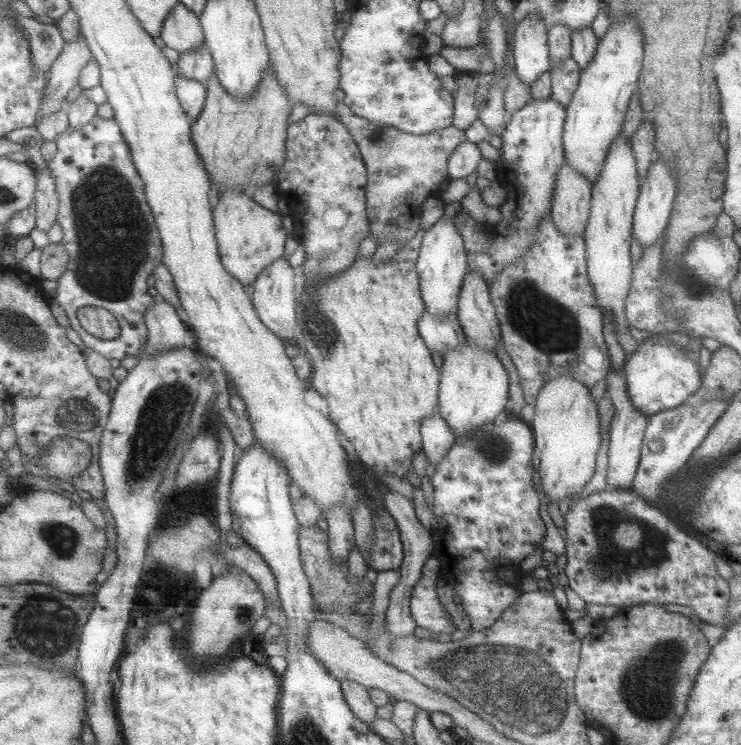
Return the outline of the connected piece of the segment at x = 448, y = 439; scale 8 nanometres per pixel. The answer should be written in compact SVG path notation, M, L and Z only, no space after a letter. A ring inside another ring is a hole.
M438 410L434 411L434 415L423 420L420 432L424 454L430 460L431 469L435 471L450 446L456 442L456 437Z

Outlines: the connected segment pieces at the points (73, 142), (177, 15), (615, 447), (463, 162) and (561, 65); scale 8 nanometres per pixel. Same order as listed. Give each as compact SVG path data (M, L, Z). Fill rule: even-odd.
M98 117L84 128L69 128L57 141L58 156L48 165L58 181L61 196L58 223L64 228L62 243L71 252L72 260L68 272L58 281L56 299L67 311L72 327L89 348L112 360L139 357L149 340L148 311L158 302L150 294L148 278L165 263L163 236L147 193L147 184L140 175L131 144L116 117ZM85 306L103 306L111 310L120 319L123 333L116 340L104 340L88 332L79 317L79 310Z
M179 4L164 25L163 40L180 54L194 52L207 42L203 20L188 5Z
M612 364L608 369L607 394L612 399L615 414L610 423L610 446L609 459L607 468L607 486L611 488L630 489L634 477L637 473L637 468L641 459L641 450L644 446L644 436L648 427L648 416L642 415L636 411L636 407L632 406L628 397L628 383L624 370L616 372Z
M468 140L461 142L450 155L448 172L453 179L472 179L477 167L484 162L476 143Z
M569 56L562 62L552 62L551 72L551 96L562 108L568 108L574 93L579 85L581 68L578 63Z

